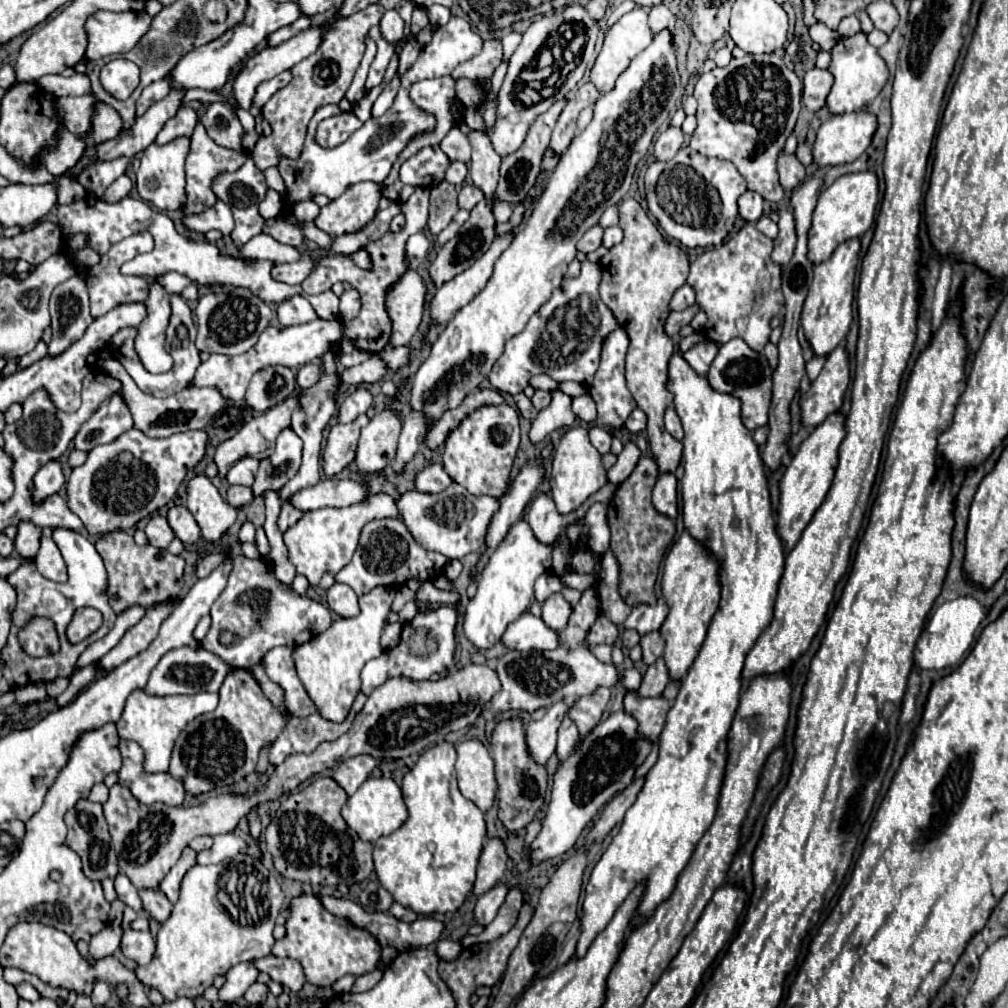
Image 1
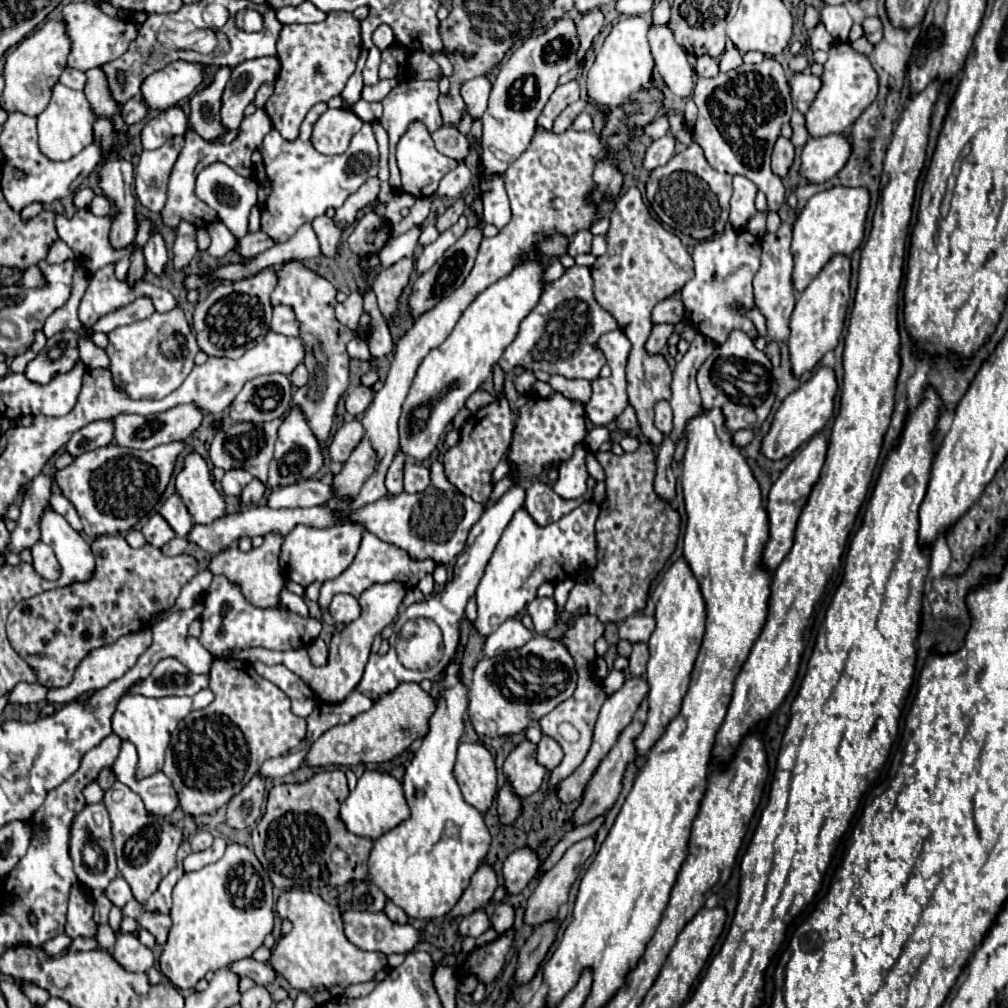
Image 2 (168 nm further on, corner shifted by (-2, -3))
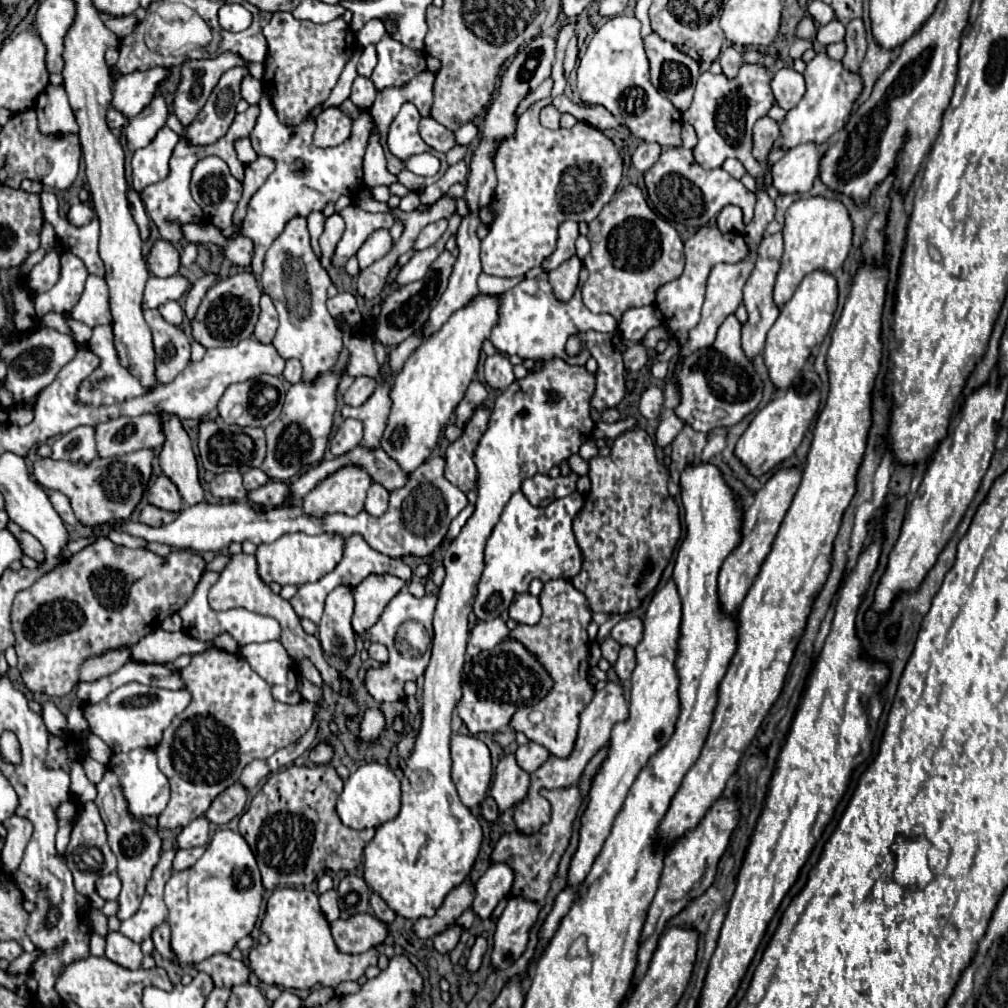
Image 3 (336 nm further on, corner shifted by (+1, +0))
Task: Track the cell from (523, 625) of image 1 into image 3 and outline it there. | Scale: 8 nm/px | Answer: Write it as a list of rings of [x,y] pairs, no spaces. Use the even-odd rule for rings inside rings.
[[[501,618],[495,620],[487,620],[487,622],[479,622],[469,636],[469,644],[467,644],[467,654],[475,656],[483,650],[491,650],[495,648],[499,642],[503,642],[505,638],[509,638],[511,630],[507,628],[507,624]]]

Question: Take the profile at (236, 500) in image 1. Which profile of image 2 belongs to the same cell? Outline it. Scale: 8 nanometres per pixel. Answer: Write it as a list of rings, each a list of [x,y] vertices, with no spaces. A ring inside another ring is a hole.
[[[252,479],[252,481],[244,487],[240,499],[242,499],[244,505],[256,505],[256,503],[262,501],[264,493],[266,493],[266,485],[262,485],[260,479]]]

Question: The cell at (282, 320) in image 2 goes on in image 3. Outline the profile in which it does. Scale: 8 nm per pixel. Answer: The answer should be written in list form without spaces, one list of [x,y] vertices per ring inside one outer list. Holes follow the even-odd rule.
[[[267,294],[261,296],[261,316],[259,316],[259,322],[255,326],[255,332],[253,336],[261,342],[271,342],[275,332],[277,332],[277,310],[275,306],[271,304],[271,298]]]

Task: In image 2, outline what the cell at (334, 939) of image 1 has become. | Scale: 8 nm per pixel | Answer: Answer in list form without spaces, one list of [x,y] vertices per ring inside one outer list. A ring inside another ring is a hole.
[[[293,887],[284,893],[286,895],[280,895],[276,901],[276,913],[280,919],[288,919],[292,923],[292,931],[276,943],[270,963],[292,989],[308,991],[314,987],[348,987],[352,983],[372,981],[374,975],[386,967],[384,953],[362,951],[346,939],[340,909],[336,905],[330,905],[319,894],[300,887]]]

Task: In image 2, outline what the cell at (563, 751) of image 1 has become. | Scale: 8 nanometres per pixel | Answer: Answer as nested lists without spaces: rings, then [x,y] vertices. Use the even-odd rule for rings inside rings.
[[[542,735],[542,739],[540,739],[540,743],[538,743],[538,747],[536,747],[536,761],[542,765],[542,767],[546,767],[548,771],[552,771],[560,761],[562,761],[562,757],[564,757],[564,753],[562,753],[562,747],[552,739],[552,737],[546,737],[546,735]]]

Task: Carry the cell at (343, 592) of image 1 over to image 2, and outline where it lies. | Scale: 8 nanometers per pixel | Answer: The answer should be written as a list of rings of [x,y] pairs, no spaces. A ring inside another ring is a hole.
[[[340,593],[332,599],[332,605],[330,605],[330,615],[334,619],[334,623],[338,625],[348,625],[350,621],[358,619],[358,613],[360,613],[360,605],[356,601],[356,597],[348,595],[348,593]]]

